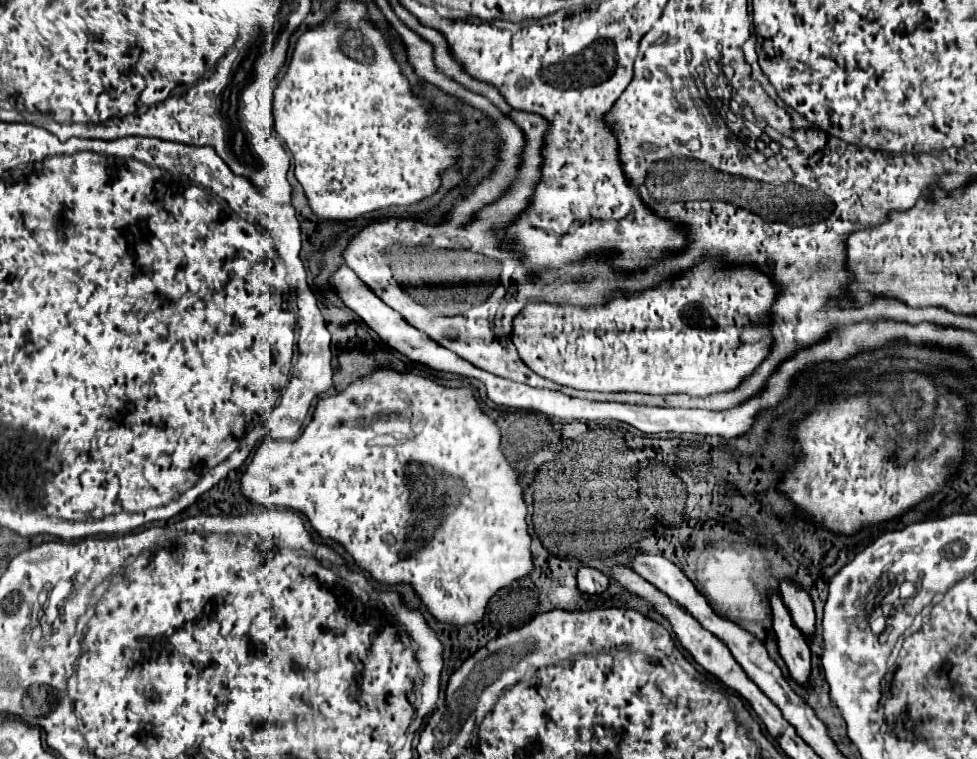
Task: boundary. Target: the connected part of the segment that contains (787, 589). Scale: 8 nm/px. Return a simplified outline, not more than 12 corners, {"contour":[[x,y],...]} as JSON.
{"contour":[[786,580],[780,582],[784,606],[806,638],[816,630],[810,596]]}

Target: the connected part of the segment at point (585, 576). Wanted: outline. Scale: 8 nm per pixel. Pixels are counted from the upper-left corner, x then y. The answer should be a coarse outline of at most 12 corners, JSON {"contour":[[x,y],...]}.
{"contour":[[596,568],[578,570],[578,588],[602,594],[610,578]]}

